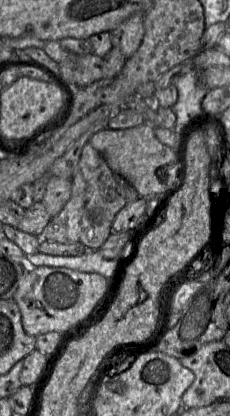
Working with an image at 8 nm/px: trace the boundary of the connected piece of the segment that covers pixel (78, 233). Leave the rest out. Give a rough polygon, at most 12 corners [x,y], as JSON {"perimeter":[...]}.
{"perimeter":[[88,142],[38,237],[99,250],[139,197]]}

